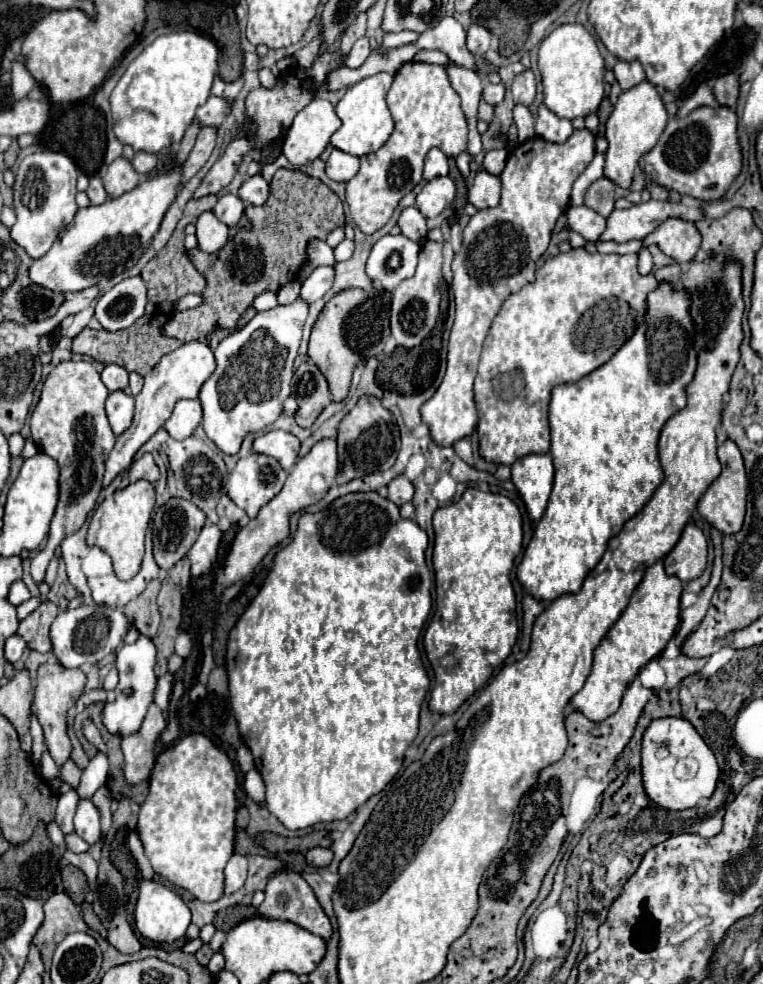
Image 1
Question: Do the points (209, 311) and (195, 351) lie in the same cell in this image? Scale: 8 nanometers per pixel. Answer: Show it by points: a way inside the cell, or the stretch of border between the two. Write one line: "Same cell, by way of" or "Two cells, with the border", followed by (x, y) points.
Two cells, with the border (182, 344), (196, 340), (207, 342)

